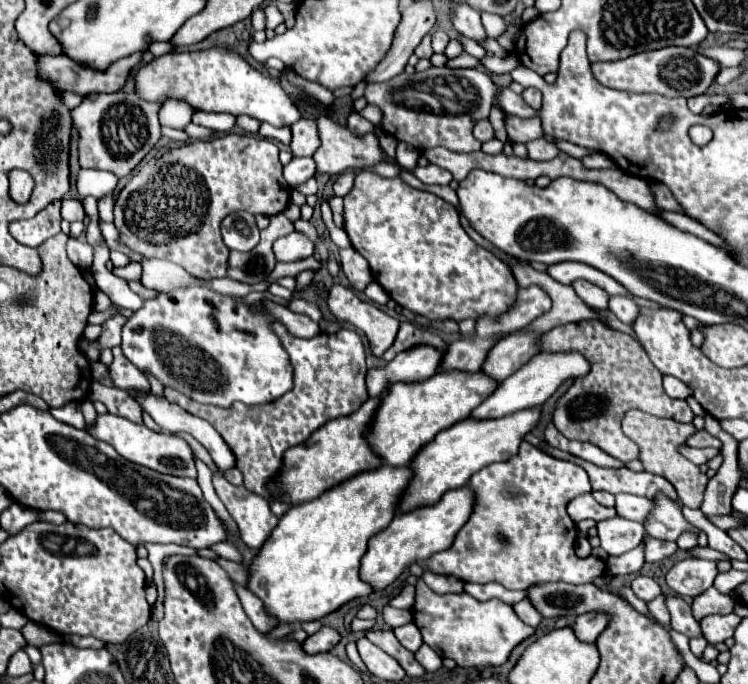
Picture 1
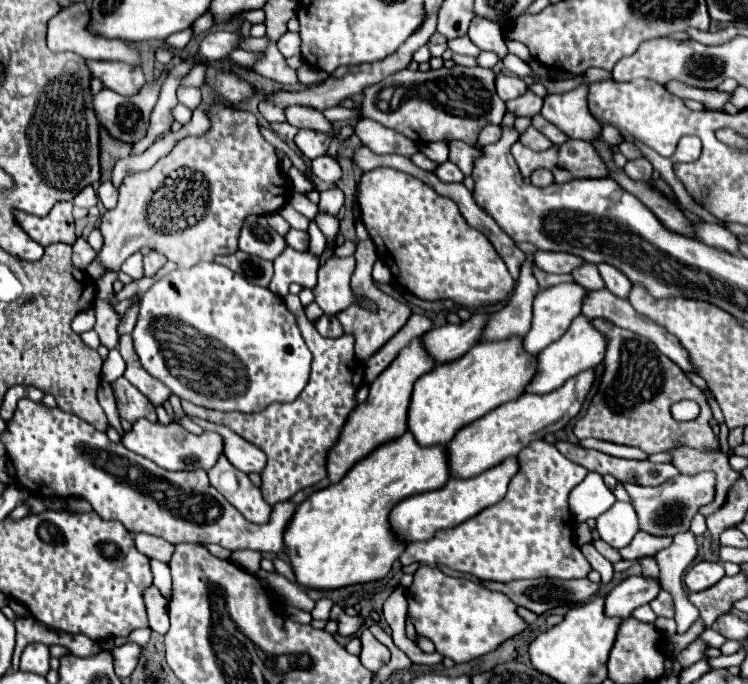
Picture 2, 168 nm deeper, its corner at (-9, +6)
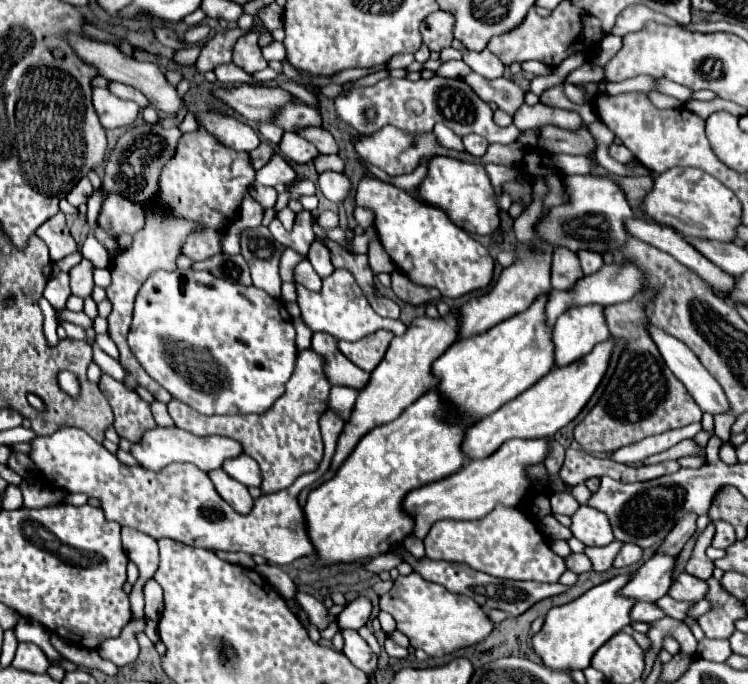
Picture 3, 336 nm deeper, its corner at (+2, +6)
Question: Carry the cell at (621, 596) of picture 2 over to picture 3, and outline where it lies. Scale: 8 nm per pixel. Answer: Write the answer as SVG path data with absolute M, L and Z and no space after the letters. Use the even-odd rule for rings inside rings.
M654 554L630 576L628 584L620 588L620 596L628 596L632 600L646 600L646 602L660 600L672 584L672 568L674 568L674 560L670 556Z

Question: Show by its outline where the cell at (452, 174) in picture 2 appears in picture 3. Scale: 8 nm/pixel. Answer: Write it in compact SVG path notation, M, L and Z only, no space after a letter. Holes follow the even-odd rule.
M434 156L428 166L428 176L420 182L418 198L426 204L440 206L454 224L474 234L492 234L500 224L494 190L484 172L484 166L480 164L468 164L448 156Z

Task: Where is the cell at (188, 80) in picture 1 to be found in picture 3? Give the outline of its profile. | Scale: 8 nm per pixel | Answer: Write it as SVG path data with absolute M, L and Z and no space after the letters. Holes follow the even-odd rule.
M322 126L320 128L304 128L304 132L300 136L310 140L318 148L318 152L322 152L322 154L336 154L338 152L338 144L334 142L332 134Z

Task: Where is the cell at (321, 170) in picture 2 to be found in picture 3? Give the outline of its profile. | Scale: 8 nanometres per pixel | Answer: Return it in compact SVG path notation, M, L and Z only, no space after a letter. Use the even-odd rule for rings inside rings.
M322 172L318 174L316 184L324 192L324 196L332 202L340 202L350 190L350 180L340 172Z

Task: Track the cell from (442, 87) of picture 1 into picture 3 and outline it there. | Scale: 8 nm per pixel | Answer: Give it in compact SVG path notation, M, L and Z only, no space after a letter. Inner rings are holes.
M432 76L428 80L418 82L412 82L408 78L384 78L374 86L350 88L346 94L336 96L334 106L338 120L350 124L360 134L372 134L386 124L396 126L408 134L432 132L434 124L438 122L446 124L458 136L474 132L484 136L490 144L498 142L504 146L516 142L522 134L522 130L518 130L514 124L505 128L496 126L492 120L490 106L484 100L480 100L480 96L476 96L476 92L472 92L468 84L464 84L464 80L460 78Z

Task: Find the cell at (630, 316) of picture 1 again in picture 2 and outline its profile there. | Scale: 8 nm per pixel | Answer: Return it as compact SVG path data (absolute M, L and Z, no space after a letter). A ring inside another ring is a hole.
M601 262L599 264L599 274L601 274L605 286L611 292L615 292L615 296L627 296L627 292L631 290L631 280L621 270L617 270L615 266Z

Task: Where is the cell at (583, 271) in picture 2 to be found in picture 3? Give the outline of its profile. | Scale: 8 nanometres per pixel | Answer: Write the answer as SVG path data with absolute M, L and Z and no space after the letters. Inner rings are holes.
M554 248L552 256L552 288L568 290L584 276L580 260L568 248Z

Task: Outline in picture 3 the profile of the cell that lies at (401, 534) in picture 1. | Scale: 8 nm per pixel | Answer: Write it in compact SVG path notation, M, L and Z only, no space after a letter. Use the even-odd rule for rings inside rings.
M544 438L508 440L492 456L484 460L470 460L456 474L408 492L402 506L414 518L414 536L422 540L428 534L430 526L438 520L478 520L492 512L496 504L518 506L530 492L524 468L528 464L542 462L546 454L548 444Z

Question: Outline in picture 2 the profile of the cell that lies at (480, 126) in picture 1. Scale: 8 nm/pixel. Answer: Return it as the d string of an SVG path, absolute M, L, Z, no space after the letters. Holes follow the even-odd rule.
M487 126L481 130L479 138L477 138L477 146L487 146L487 144L495 144L495 140L499 140L501 136L501 128L499 126Z

